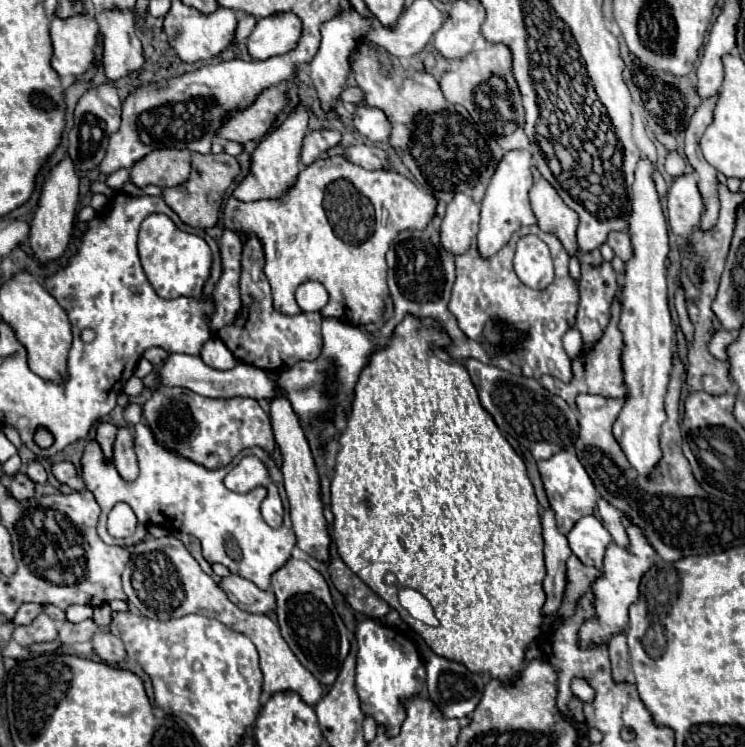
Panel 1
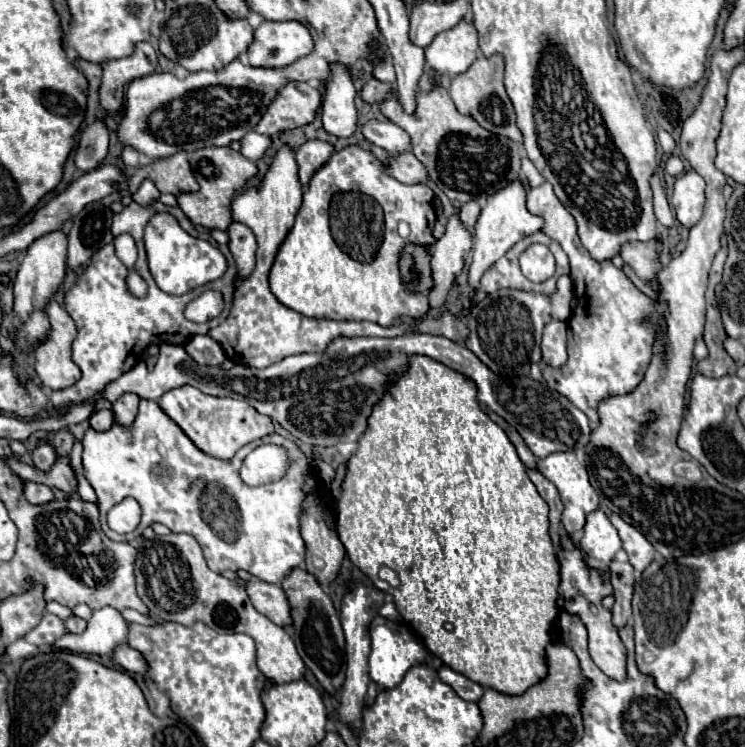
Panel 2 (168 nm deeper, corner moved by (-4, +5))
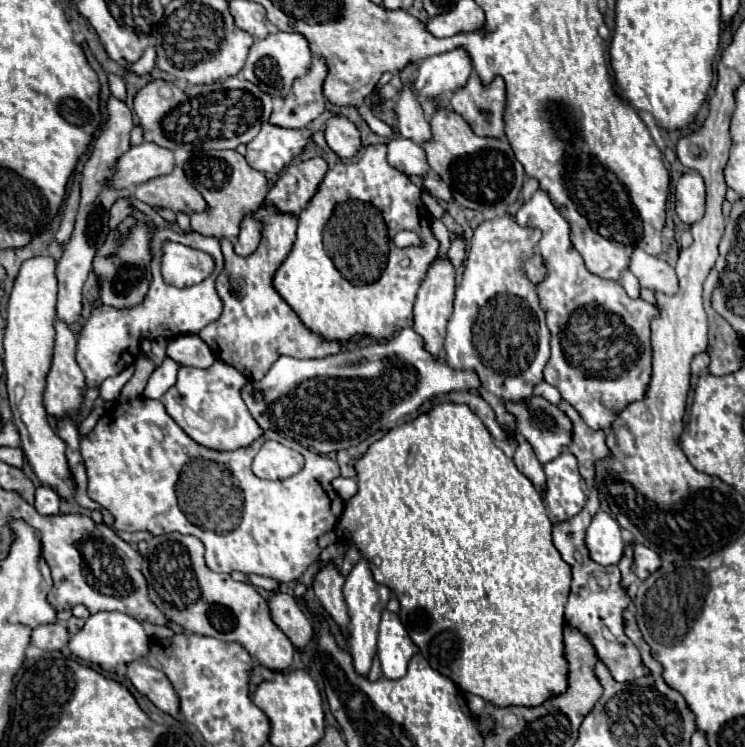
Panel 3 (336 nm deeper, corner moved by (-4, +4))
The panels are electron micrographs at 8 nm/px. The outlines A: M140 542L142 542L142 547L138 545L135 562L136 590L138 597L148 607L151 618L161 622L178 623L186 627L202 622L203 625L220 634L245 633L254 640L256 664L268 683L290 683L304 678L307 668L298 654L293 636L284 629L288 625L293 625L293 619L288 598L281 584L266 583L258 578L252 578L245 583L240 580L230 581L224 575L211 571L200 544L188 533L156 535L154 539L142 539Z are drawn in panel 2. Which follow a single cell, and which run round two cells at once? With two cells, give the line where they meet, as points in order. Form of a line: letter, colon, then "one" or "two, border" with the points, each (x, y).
A: two, border (244, 583), (244, 588), (251, 604), (275, 624), (283, 628)

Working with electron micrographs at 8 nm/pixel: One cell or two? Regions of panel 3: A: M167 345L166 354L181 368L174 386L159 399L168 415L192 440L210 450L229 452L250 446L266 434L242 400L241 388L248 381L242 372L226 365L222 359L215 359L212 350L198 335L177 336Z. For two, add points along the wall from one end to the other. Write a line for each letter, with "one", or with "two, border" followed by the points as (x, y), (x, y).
A: two, border (215, 359), (208, 367), (202, 368), (189, 365), (181, 367)

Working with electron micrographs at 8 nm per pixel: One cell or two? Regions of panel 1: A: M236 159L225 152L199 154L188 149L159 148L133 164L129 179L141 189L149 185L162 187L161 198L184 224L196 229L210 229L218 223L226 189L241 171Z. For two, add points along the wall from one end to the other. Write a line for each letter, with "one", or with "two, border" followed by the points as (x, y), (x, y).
A: two, border (191, 153), (190, 171), (186, 180), (177, 185), (163, 188)

